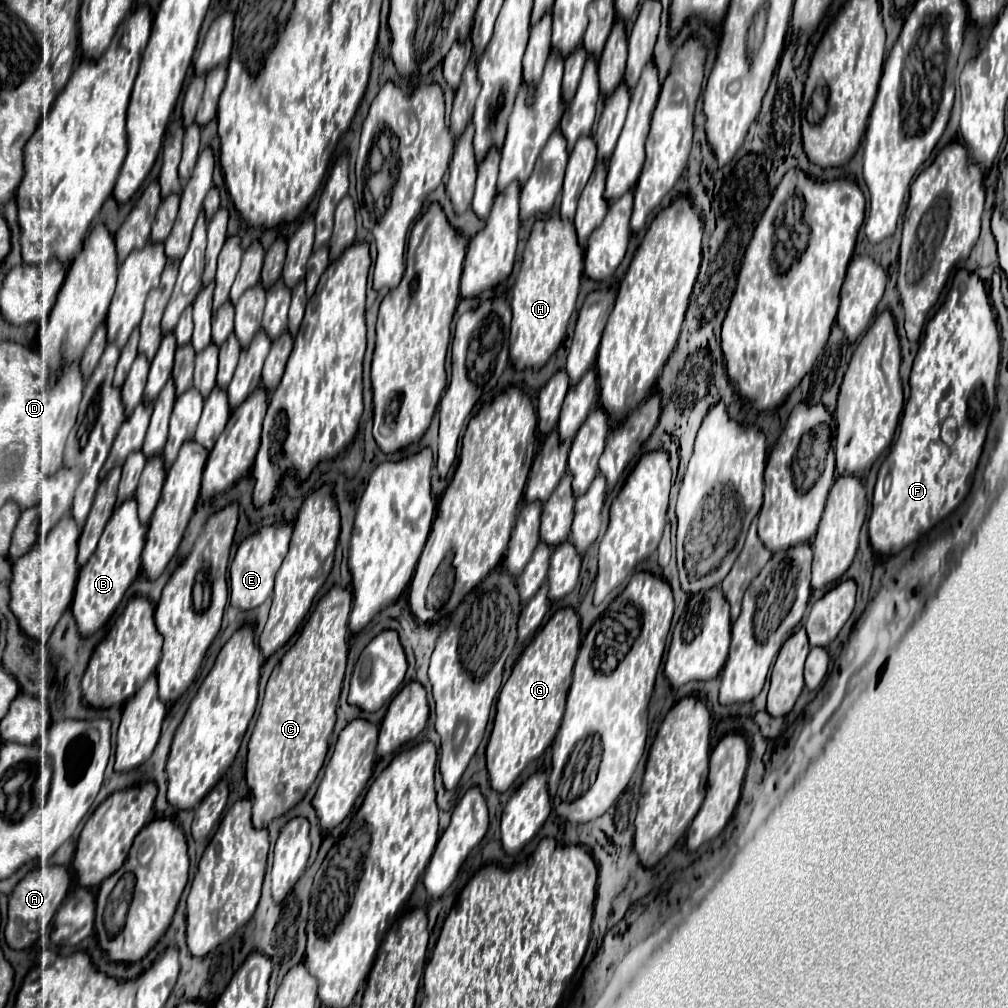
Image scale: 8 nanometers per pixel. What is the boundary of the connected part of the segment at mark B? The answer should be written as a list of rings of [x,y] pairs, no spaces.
[[[128,498],[114,510],[112,520],[108,520],[100,536],[100,544],[96,546],[96,552],[90,556],[88,564],[80,568],[80,576],[72,600],[72,614],[76,618],[82,636],[90,636],[100,626],[106,624],[106,620],[120,604],[126,588],[140,574],[140,562],[142,562],[140,554],[144,548],[144,536],[146,536],[146,526],[142,526],[138,520],[138,502],[134,498]]]

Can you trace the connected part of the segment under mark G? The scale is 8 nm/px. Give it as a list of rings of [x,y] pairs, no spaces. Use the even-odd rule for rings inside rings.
[[[560,608],[526,646],[500,690],[496,718],[486,748],[488,776],[496,792],[506,792],[526,764],[538,758],[554,740],[564,714],[572,668],[580,646],[580,618],[572,608]]]

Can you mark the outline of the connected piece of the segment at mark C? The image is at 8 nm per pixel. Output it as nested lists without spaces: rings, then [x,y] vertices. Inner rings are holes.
[[[330,588],[318,600],[292,648],[270,674],[260,716],[248,743],[246,762],[246,782],[254,794],[252,824],[256,828],[268,826],[272,818],[296,806],[324,764],[347,666],[350,608],[350,590]]]

